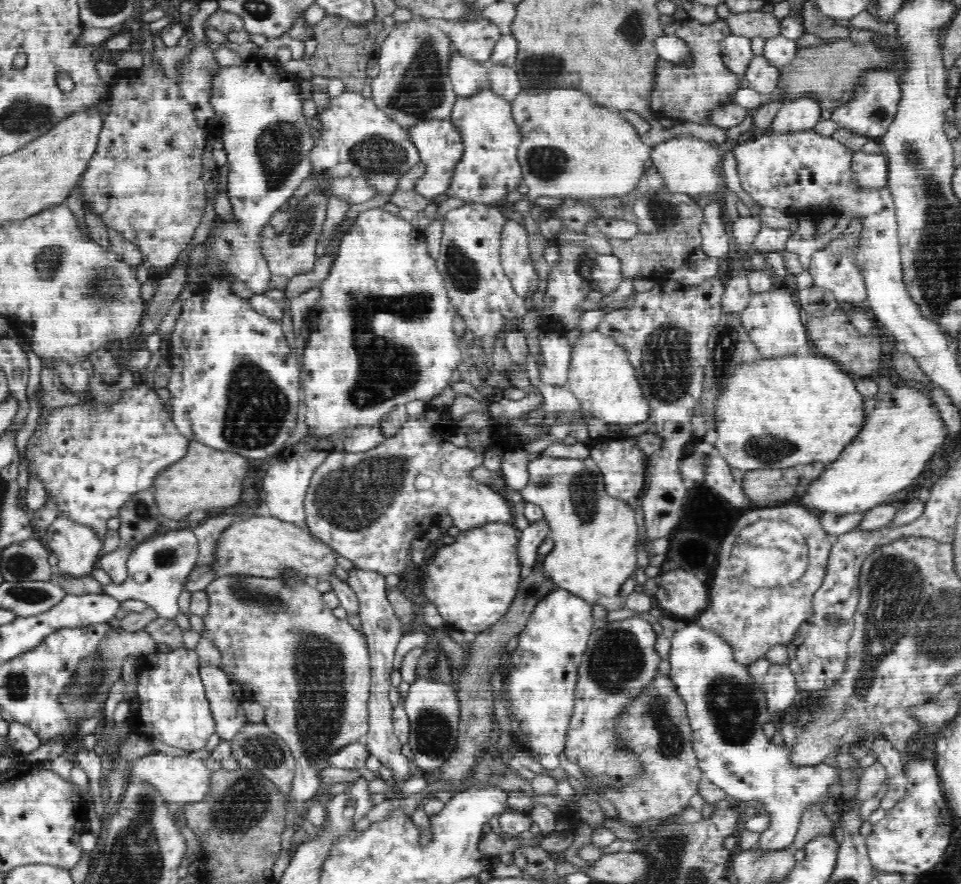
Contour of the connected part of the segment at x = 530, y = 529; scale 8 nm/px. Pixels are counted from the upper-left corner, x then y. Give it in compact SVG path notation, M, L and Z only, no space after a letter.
M546 519L529 523L522 531L517 548L519 552L519 561L522 565L522 575L531 571L536 564L539 564L538 562L541 561L541 557L537 553L538 547L542 544L546 536L550 534L550 527L548 527Z

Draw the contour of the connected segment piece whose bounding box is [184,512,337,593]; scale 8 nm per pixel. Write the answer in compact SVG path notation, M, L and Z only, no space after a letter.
M261 512L236 520L226 530L222 530L215 544L216 560L208 566L192 568L184 589L190 592L204 590L213 579L223 574L244 574L275 578L286 574L298 574L303 578L320 578L333 573L336 568L336 552L331 545L314 537L308 529L283 521L275 516Z

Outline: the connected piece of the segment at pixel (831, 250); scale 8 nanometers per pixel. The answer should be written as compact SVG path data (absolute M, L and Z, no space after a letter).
M856 218L850 221L840 238L830 240L826 248L814 252L809 263L814 284L832 291L837 301L860 302L867 298L867 285L864 284L862 269L858 267L858 252L862 249L863 221Z

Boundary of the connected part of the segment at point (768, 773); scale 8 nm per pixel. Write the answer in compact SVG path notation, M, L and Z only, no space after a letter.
M684 626L670 638L671 649L668 660L671 665L669 678L674 683L675 689L683 696L686 703L689 723L692 727L692 748L698 757L698 764L704 777L724 790L725 794L736 801L756 801L763 805L762 812L771 817L771 824L767 830L761 833L761 838L756 845L759 854L768 851L783 851L793 845L800 830L802 814L812 804L821 806L829 799L840 801L839 784L842 770L836 764L834 767L826 762L814 766L797 767L789 761L791 748L796 743L796 725L786 723L781 726L784 737L784 745L775 746L771 739L764 733L764 724L772 722L772 716L768 711L766 695L752 696L756 692L757 679L748 673L748 668L742 666L735 659L735 651L728 641L724 640L717 632L701 626Z

